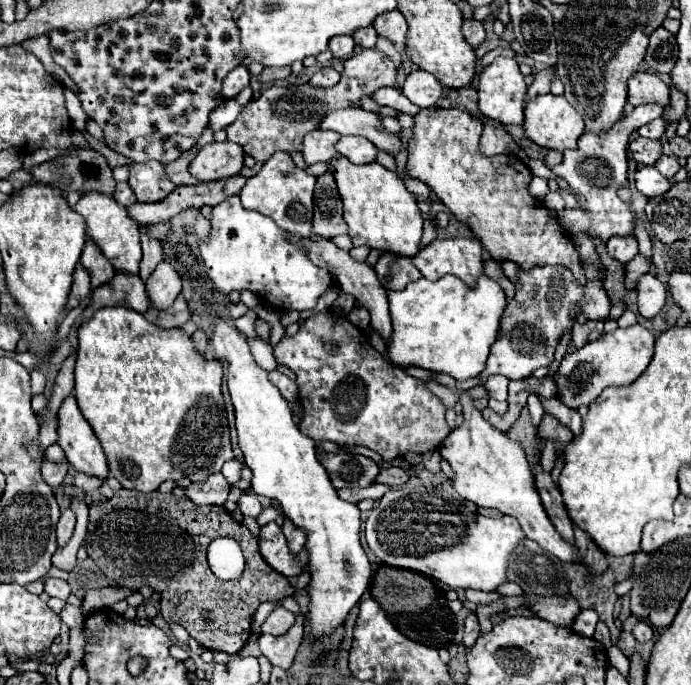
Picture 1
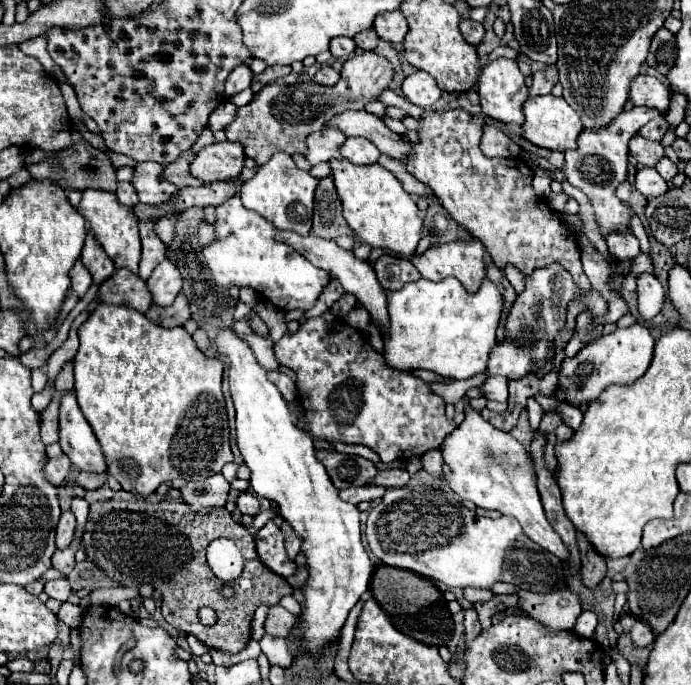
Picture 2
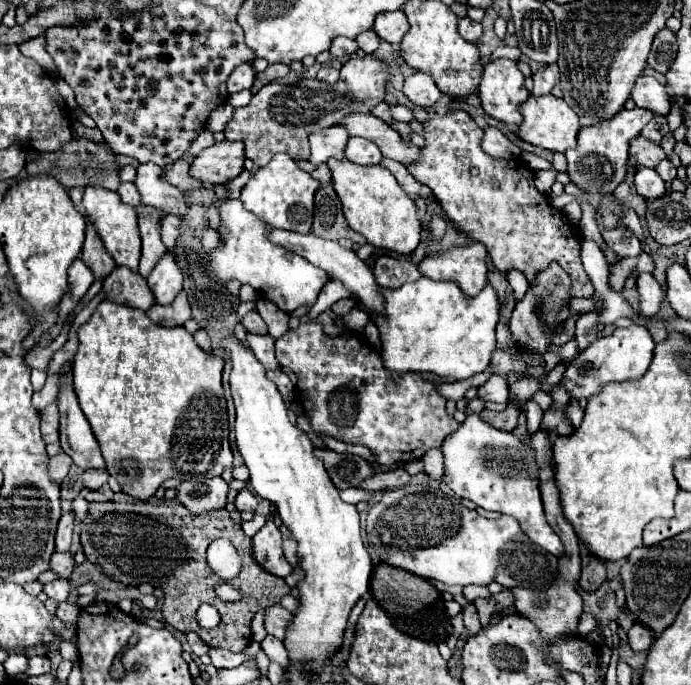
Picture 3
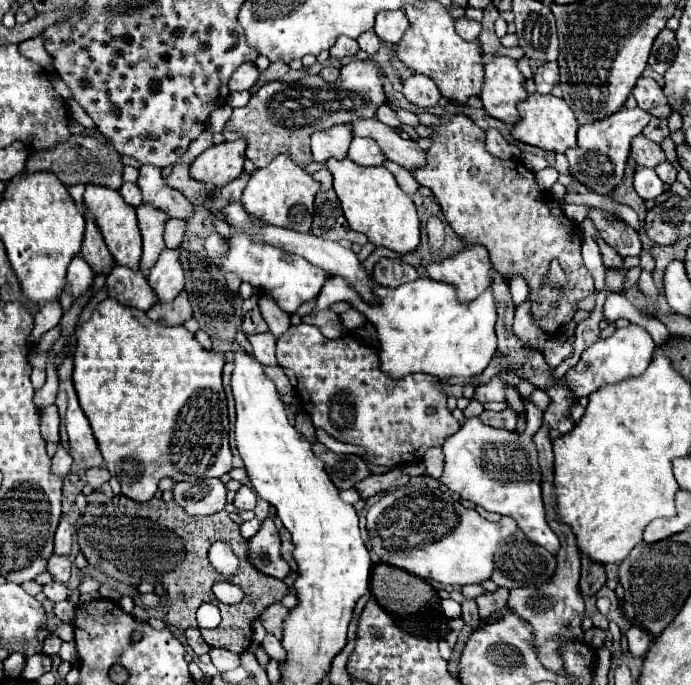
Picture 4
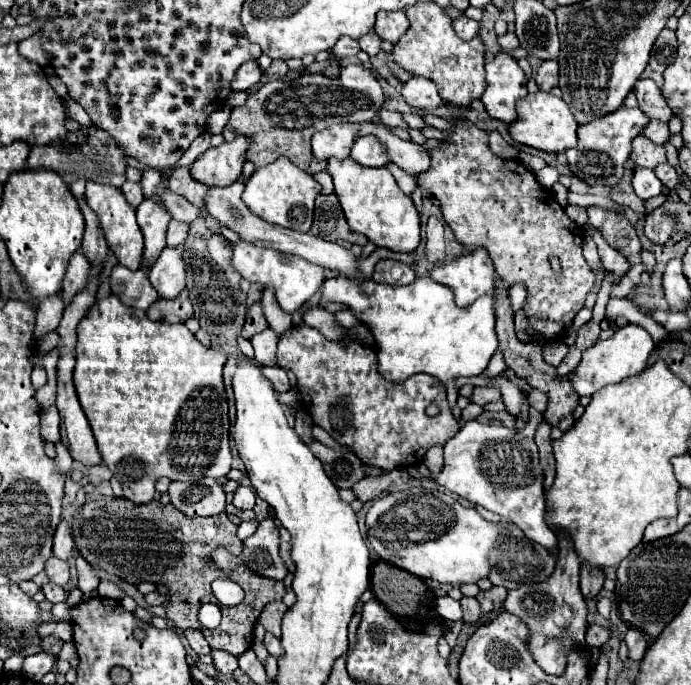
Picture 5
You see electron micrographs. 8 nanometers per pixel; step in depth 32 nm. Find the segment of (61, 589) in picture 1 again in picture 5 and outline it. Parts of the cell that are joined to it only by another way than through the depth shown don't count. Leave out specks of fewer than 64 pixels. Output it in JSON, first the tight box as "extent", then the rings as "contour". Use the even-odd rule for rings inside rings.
{"extent":[42,582,66,604],"contour":[[[52,582],[44,584],[44,586],[42,586],[42,592],[44,592],[46,600],[52,602],[52,604],[58,604],[58,602],[64,602],[64,600],[66,600],[64,588],[62,588],[62,586],[52,586]]]}

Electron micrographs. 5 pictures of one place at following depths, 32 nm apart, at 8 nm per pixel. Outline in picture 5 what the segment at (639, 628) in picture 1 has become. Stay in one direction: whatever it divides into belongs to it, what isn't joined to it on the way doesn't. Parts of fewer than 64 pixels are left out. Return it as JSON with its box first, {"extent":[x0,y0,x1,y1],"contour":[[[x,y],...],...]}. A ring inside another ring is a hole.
{"extent":[624,628,648,660],"contour":[[[630,628],[624,636],[624,642],[628,646],[628,658],[630,660],[642,660],[646,648],[648,648],[648,638],[644,638],[644,634],[640,634],[638,630]]]}

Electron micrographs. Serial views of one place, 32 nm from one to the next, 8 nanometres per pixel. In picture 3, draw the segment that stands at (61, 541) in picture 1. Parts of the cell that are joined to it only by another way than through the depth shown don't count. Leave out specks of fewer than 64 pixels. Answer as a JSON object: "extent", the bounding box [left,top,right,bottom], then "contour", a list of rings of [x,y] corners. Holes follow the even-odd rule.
{"extent":[56,514,74,552],"contour":[[[62,514],[56,530],[56,552],[68,552],[72,544],[72,532],[74,532],[74,518],[72,514]]]}

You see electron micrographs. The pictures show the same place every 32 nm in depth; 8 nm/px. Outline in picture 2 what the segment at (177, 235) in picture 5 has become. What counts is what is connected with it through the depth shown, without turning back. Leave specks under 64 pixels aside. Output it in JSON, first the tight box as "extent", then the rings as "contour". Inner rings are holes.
{"extent":[156,216,176,246],"contour":[[[166,216],[166,218],[160,218],[156,222],[156,234],[160,236],[160,240],[170,246],[172,244],[172,238],[174,238],[174,226],[176,226],[176,216]]]}

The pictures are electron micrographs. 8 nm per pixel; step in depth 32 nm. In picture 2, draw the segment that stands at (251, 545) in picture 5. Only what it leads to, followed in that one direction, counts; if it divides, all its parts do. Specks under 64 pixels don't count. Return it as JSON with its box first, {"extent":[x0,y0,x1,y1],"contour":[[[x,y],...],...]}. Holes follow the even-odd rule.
{"extent":[254,520,296,578],"contour":[[[272,520],[262,530],[258,530],[254,540],[256,540],[256,554],[260,562],[268,566],[268,570],[272,570],[282,578],[288,578],[290,574],[296,572],[296,564],[290,562],[288,556],[284,554],[284,536]]]}

